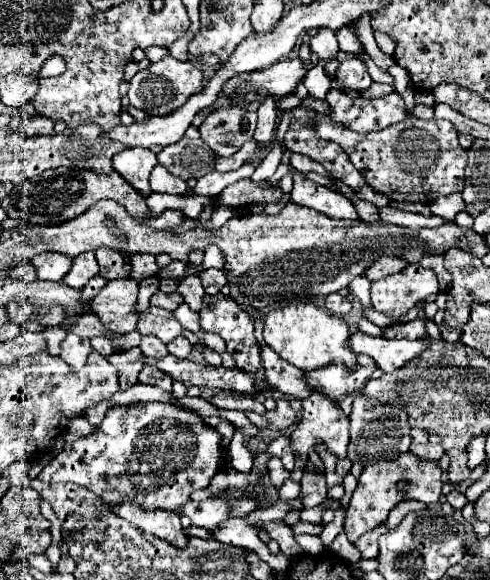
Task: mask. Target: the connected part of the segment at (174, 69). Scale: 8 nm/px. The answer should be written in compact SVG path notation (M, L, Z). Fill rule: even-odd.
M171 55L161 59L159 63L151 63L151 67L141 69L129 85L129 99L133 107L147 111L149 115L169 115L193 95L193 91L201 91L203 87L203 71L195 61L179 61Z

